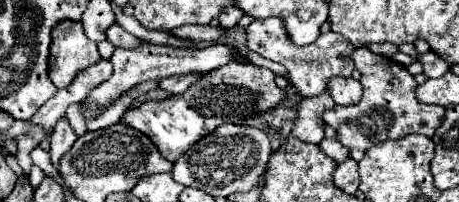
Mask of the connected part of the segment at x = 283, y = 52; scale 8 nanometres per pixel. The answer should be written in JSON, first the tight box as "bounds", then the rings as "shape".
{"bounds":[246,17,356,97],"shape":[[[276,17],[252,21],[246,27],[246,45],[250,51],[256,51],[266,59],[284,65],[288,69],[288,75],[290,75],[294,87],[302,93],[302,97],[318,97],[320,93],[324,93],[324,85],[330,77],[334,77],[334,75],[350,77],[354,71],[352,53],[356,47],[346,37],[342,37],[338,33],[326,33],[326,35],[320,35],[314,43],[310,43],[306,47],[298,47],[298,45],[290,43],[290,37],[286,33],[282,19],[276,19]]]}

